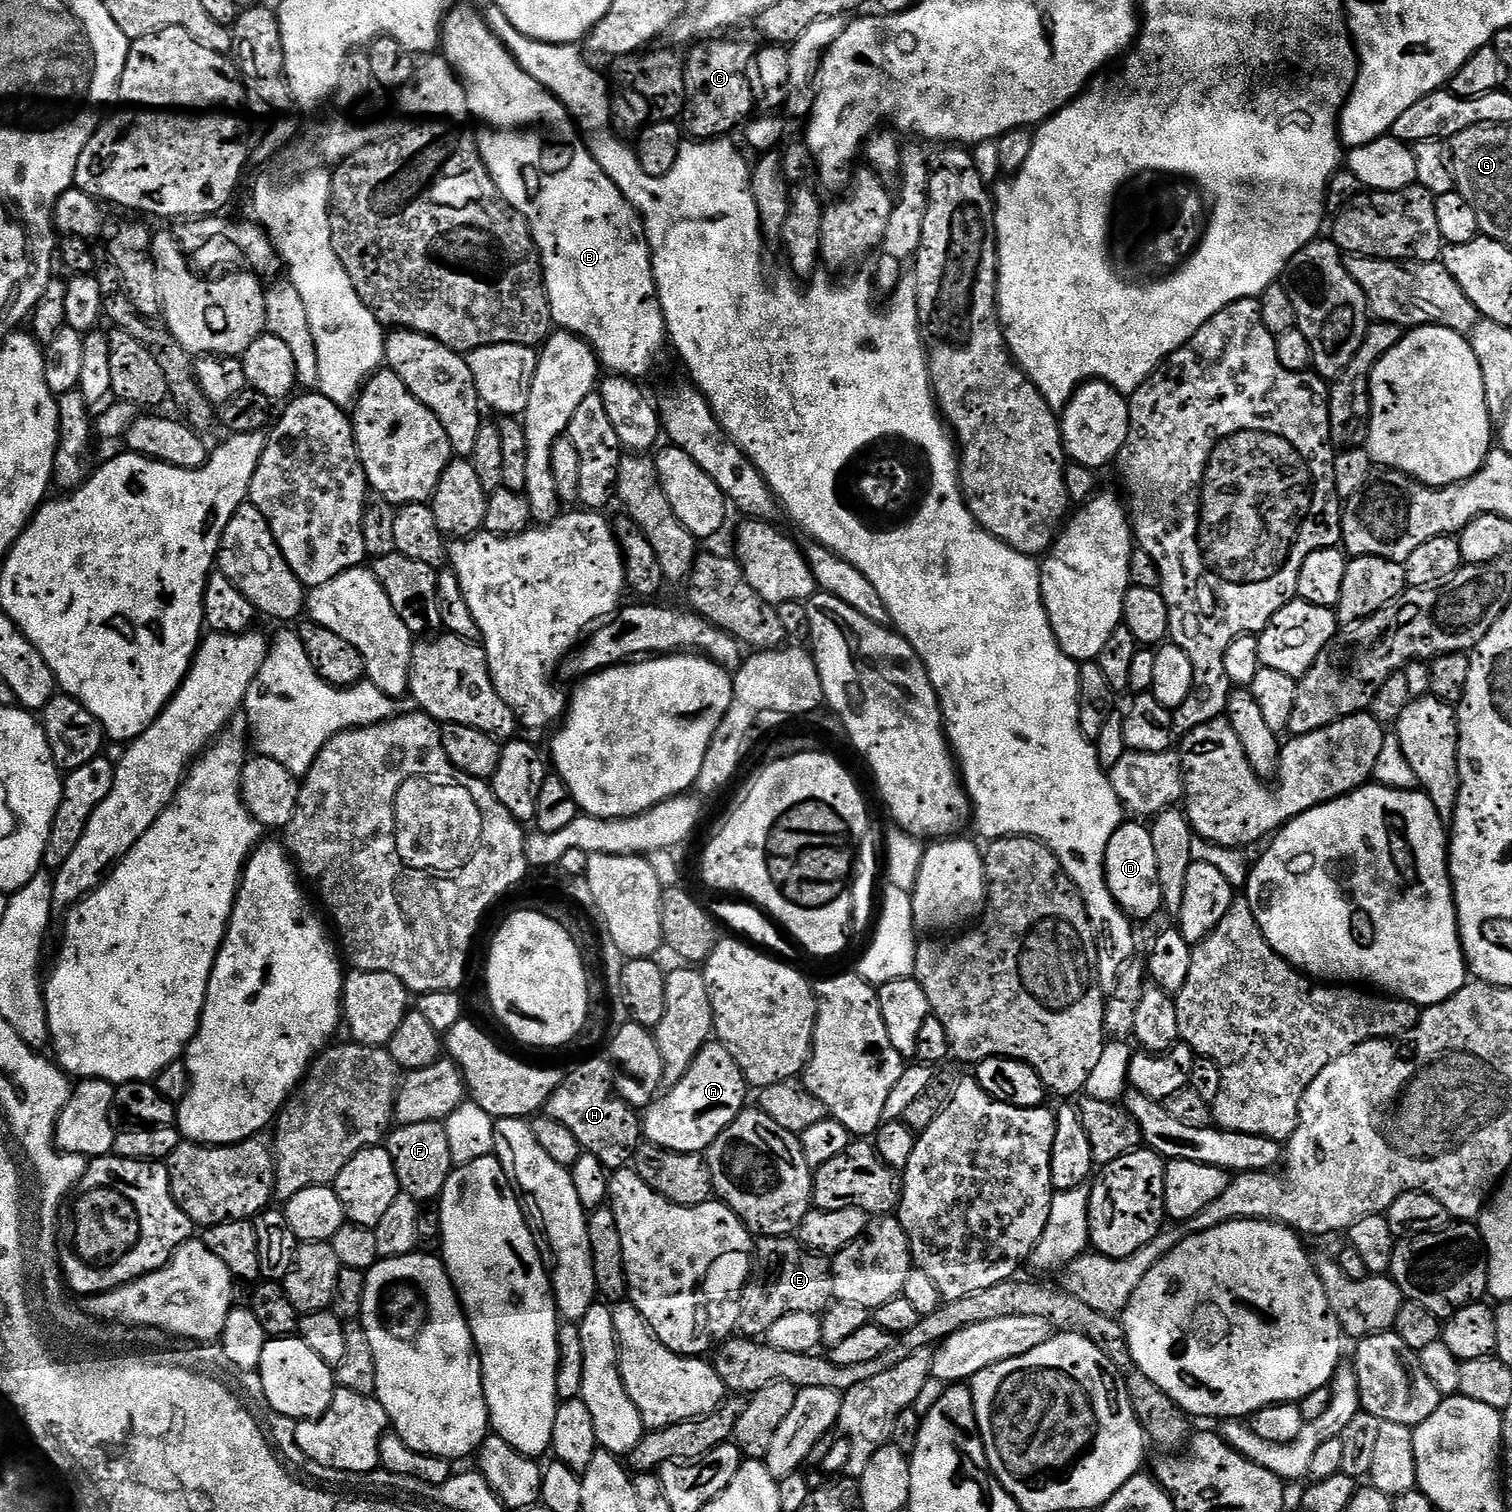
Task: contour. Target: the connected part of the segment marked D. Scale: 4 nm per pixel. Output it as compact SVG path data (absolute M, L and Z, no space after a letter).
M1144 822L1128 823L1121 823L1120 828L1114 830L1110 846L1106 846L1104 877L1116 905L1133 921L1139 922L1150 919L1156 911L1159 913L1164 899L1158 882L1158 861L1149 825Z

